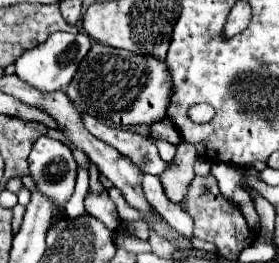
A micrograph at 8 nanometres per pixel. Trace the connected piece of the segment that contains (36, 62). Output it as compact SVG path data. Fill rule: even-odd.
M55 32L49 40L45 40L41 46L35 46L33 50L25 50L21 58L17 58L17 76L31 86L37 86L39 90L65 90L71 82L77 64L81 58L89 52L91 42L87 34L73 34L73 32Z

